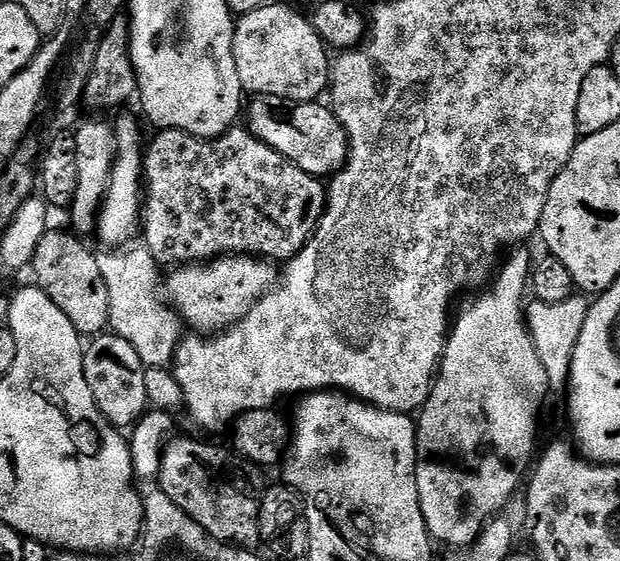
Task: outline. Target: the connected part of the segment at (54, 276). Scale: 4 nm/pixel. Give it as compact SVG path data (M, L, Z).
M69 230L45 232L43 238L39 238L39 246L35 246L31 273L33 272L34 278L37 279L34 280L36 287L41 288L43 294L47 294L47 298L51 298L51 302L55 302L55 306L63 310L63 314L67 314L67 318L71 318L71 326L75 326L78 334L92 338L109 328L109 291L103 278L103 270L99 270L98 253L92 252L81 240L84 239L80 235Z

